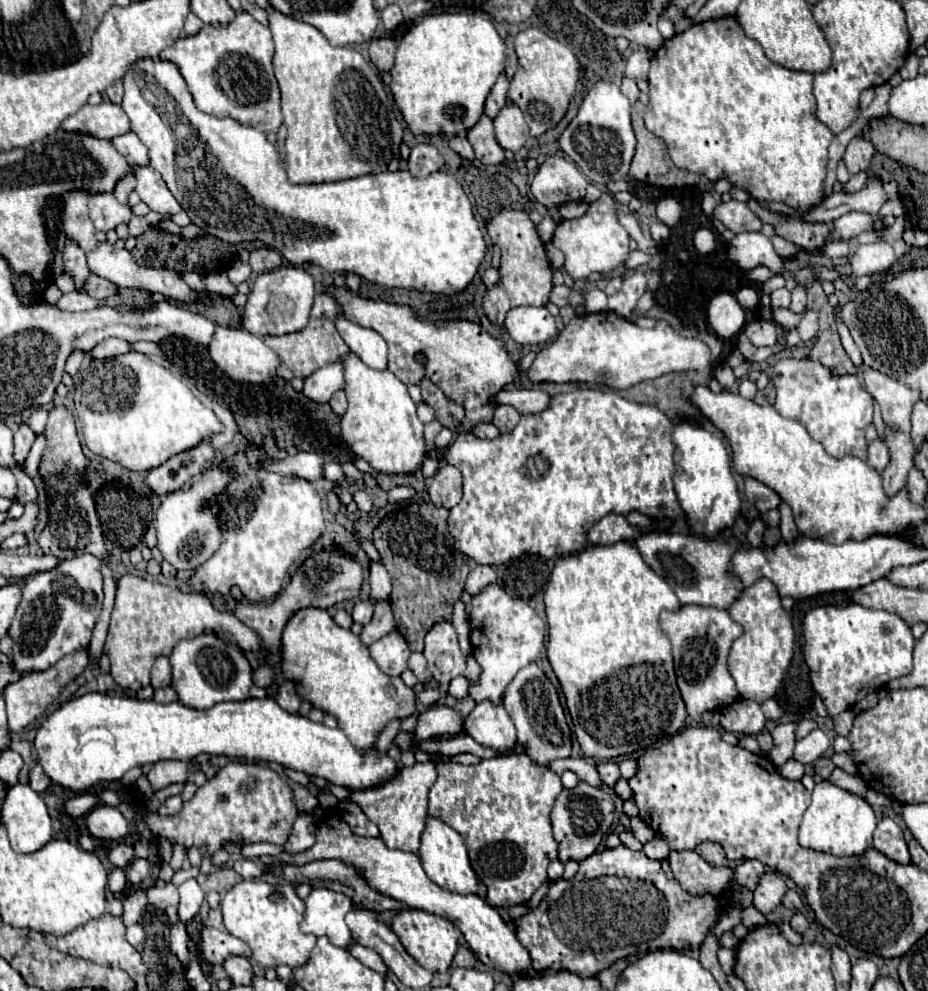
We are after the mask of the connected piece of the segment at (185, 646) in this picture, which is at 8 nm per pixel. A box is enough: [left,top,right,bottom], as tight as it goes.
[172,633,252,709]

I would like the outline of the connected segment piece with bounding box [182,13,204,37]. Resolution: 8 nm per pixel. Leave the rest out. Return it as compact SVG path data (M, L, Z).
M190 13L188 17L186 17L186 25L184 25L184 31L182 31L182 35L184 37L190 37L190 35L196 35L200 29L202 29L202 21L198 21L198 17L194 15L194 13Z

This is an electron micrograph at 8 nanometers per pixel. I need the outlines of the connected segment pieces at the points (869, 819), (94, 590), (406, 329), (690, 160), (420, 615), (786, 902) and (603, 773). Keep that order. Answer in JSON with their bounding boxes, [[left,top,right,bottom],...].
[[800,779,876,857],[8,555,102,673],[328,285,520,431],[644,17,834,213],[374,503,476,651],[782,889,802,911],[594,761,620,787]]

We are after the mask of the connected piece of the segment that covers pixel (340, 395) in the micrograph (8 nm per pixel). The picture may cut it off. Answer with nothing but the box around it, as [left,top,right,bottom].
[330,391,346,415]

